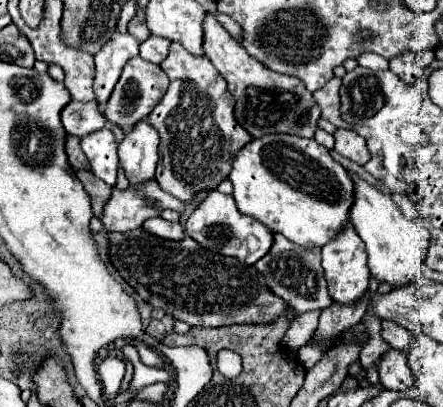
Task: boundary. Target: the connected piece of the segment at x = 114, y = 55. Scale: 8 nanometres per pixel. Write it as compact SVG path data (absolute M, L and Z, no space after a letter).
M114 33L112 39L96 53L96 73L94 73L94 91L96 91L96 101L98 105L108 103L112 89L122 73L122 67L128 59L138 55L138 41L124 33Z

